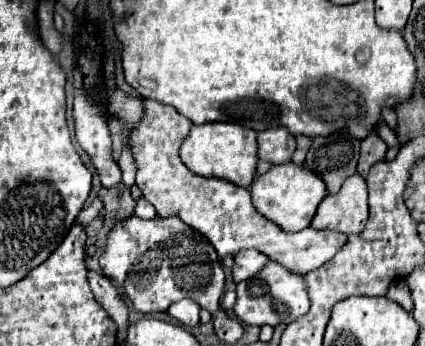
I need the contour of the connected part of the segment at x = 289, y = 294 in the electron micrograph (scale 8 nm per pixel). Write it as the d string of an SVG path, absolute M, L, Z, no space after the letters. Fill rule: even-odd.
M270 261L266 269L256 273L256 277L250 277L246 281L240 281L236 285L236 305L234 313L240 321L246 325L278 325L278 323L292 323L300 315L304 315L310 309L308 295L304 291L304 281L300 275L288 273L282 265L276 265Z

